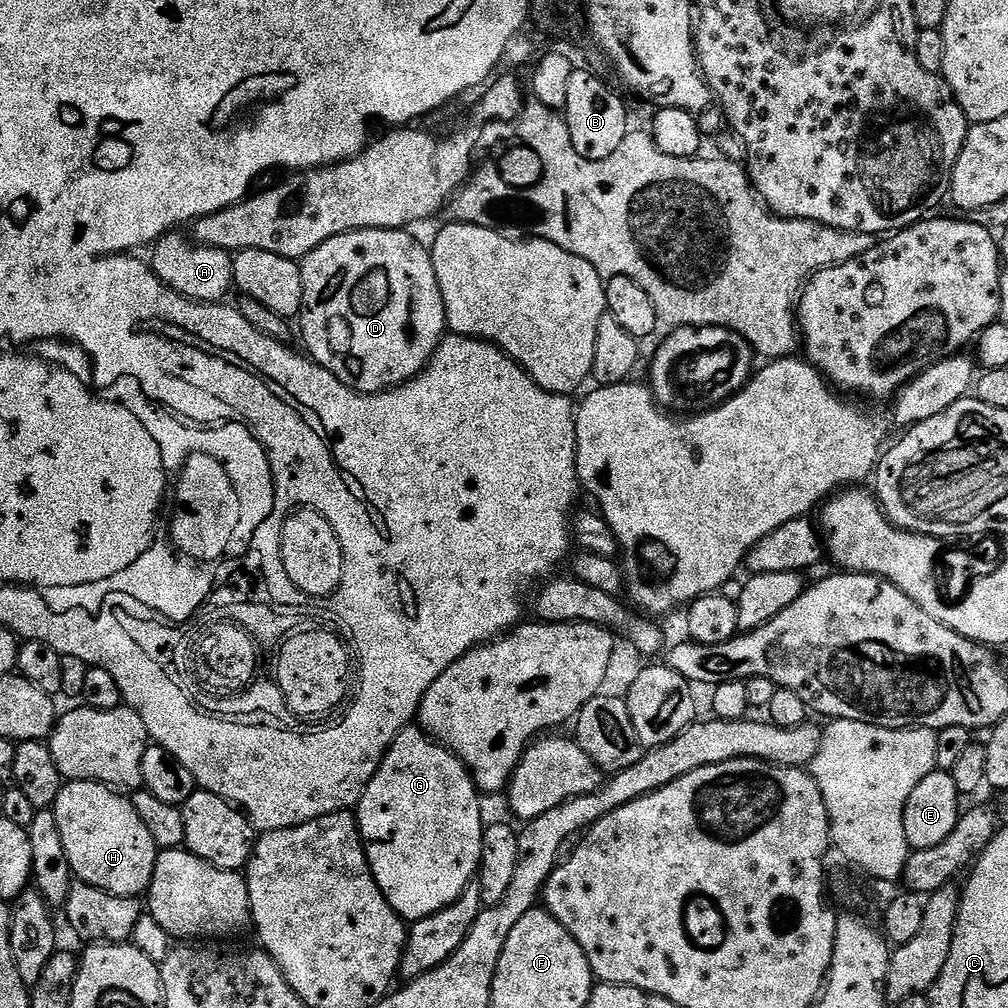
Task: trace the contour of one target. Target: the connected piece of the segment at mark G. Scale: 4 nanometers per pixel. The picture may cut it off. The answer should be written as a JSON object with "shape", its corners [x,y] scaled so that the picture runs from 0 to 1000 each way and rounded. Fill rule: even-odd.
{"shape":[[[416,720],[400,722],[391,732],[388,740],[385,741],[385,746],[379,752],[371,772],[367,772],[356,798],[353,799],[351,809],[353,818],[357,821],[357,834],[361,836],[361,846],[365,852],[365,857],[369,860],[369,869],[375,875],[377,886],[381,888],[385,898],[392,903],[398,913],[412,915],[427,907],[435,907],[439,901],[449,897],[464,882],[465,877],[473,872],[476,864],[476,852],[478,851],[478,831],[482,820],[480,806],[476,803],[476,793],[478,793],[478,787],[472,781],[467,764],[445,742],[430,734],[420,722]]]}

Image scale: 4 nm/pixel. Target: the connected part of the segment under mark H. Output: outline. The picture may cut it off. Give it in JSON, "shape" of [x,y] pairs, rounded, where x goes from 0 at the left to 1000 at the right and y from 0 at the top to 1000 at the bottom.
{"shape":[[[69,774],[61,782],[54,805],[58,812],[58,827],[62,827],[62,840],[65,842],[65,851],[69,851],[71,868],[78,876],[105,883],[114,889],[139,891],[146,886],[153,871],[157,842],[126,789],[96,774]]]}

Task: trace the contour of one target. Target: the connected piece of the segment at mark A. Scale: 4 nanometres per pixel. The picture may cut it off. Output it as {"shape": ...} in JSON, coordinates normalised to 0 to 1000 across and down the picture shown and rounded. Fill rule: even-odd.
{"shape":[[[172,228],[160,234],[150,243],[151,271],[167,286],[172,286],[186,298],[195,298],[197,302],[216,302],[223,297],[226,289],[231,289],[230,276],[231,251],[220,246],[205,246],[203,242],[191,240],[186,233],[178,234],[178,229]]]}

